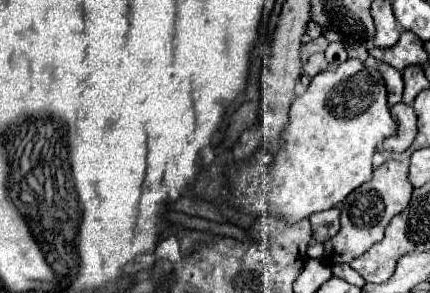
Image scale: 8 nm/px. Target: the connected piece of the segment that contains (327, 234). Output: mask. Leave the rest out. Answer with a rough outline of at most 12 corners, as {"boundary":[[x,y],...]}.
{"boundary":[[339,209],[309,217],[313,239],[325,243],[339,231]]}

